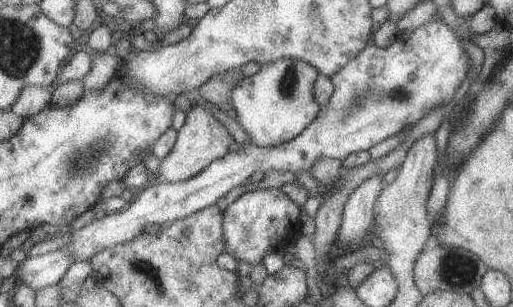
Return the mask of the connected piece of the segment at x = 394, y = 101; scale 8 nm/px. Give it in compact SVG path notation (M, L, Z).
M436 20L414 31L399 37L392 45L381 48L375 45L365 47L356 59L350 60L332 76L334 91L332 97L321 105L320 111L310 125L291 140L277 146L263 148L256 145L247 145L237 152L230 152L219 160L214 160L206 166L197 176L179 182L155 182L151 181L148 187L124 209L110 213L100 214L96 220L79 230L73 231L73 237L63 248L71 253L74 262L88 262L92 257L108 248L127 244L135 237L145 233L147 225L161 225L173 222L186 216L192 215L208 206L217 203L220 197L228 191L245 183L246 179L255 171L266 172L277 169L292 171L294 174L302 170L309 170L316 160L321 157L329 157L343 160L348 154L369 150L373 145L384 141L400 133L405 127L414 125L422 116L432 108L442 104L444 107L451 101L454 93L464 81L468 73L468 57L460 45L461 39L468 39L472 32L467 22L460 20L458 34L443 22Z

